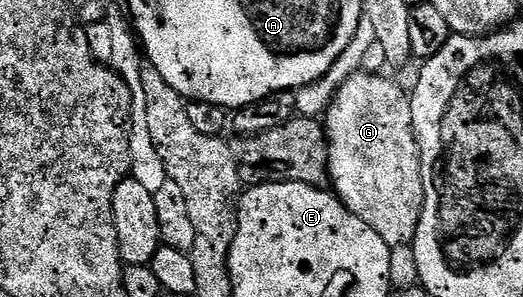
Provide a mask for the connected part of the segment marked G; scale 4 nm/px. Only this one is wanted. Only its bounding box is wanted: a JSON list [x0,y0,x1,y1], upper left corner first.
[322,70,425,248]

